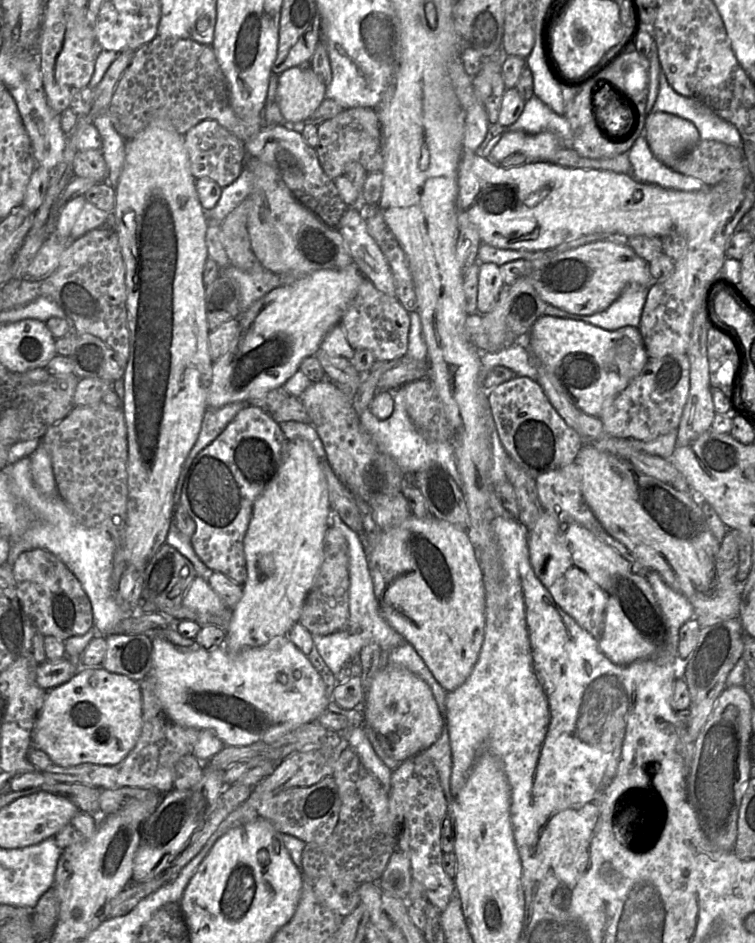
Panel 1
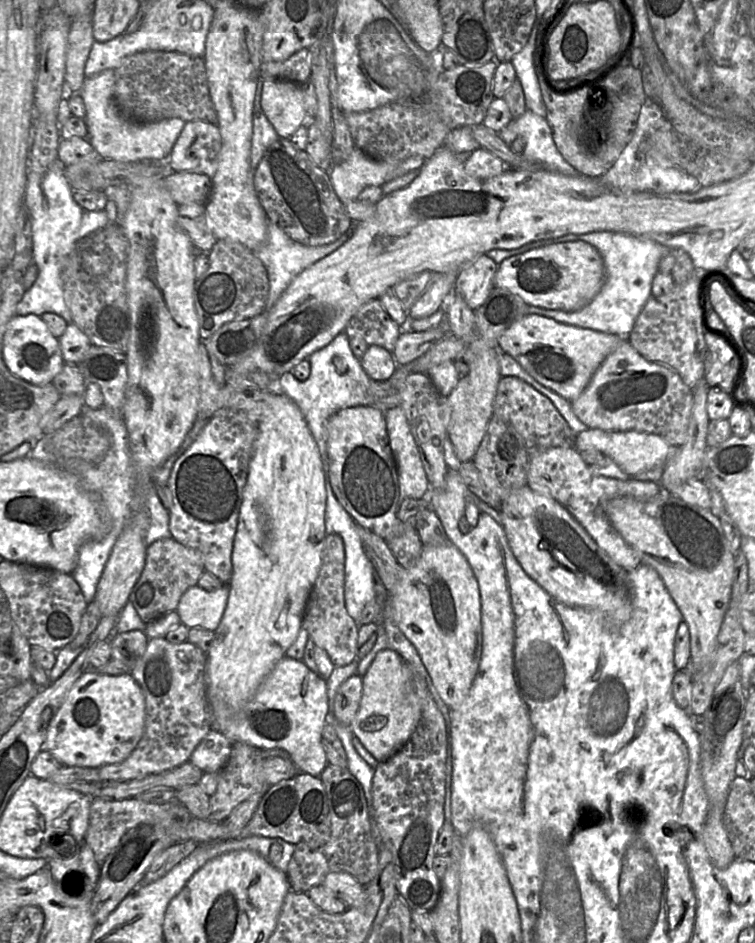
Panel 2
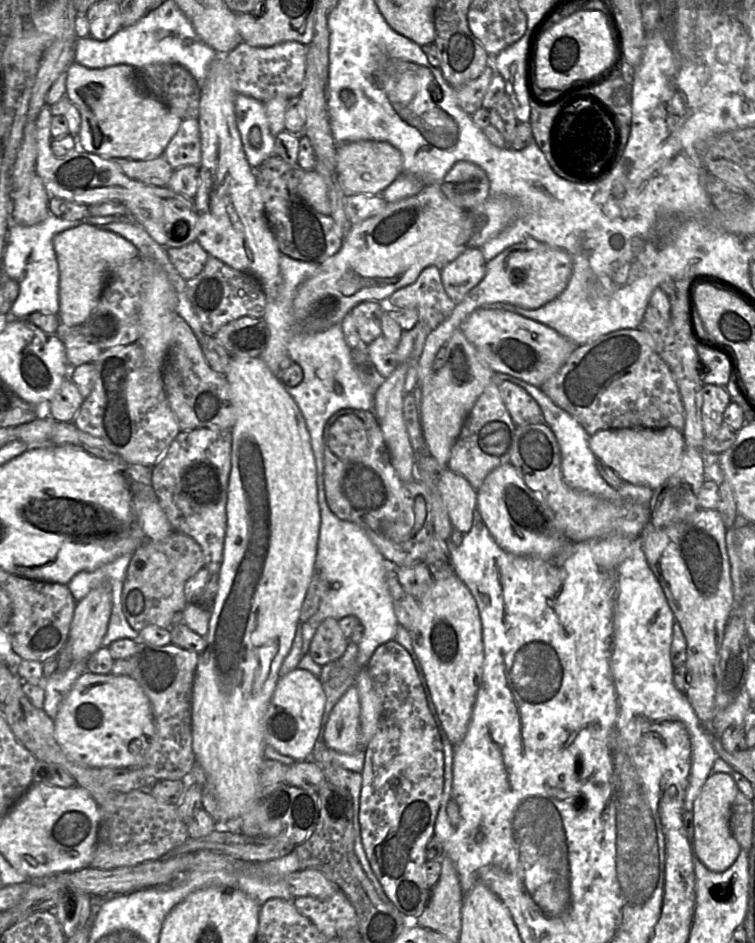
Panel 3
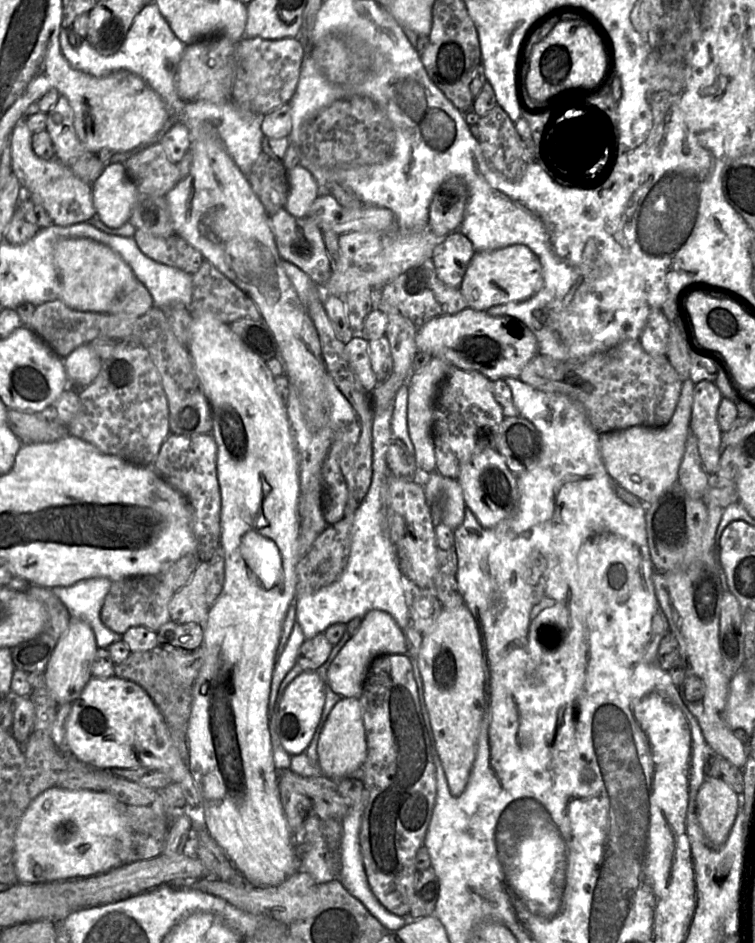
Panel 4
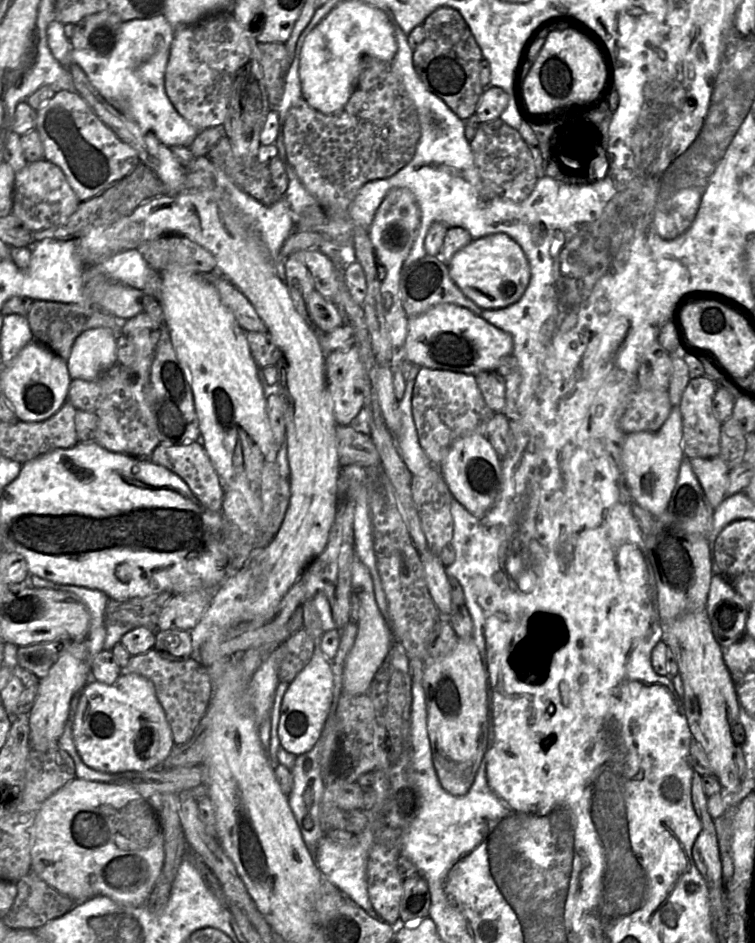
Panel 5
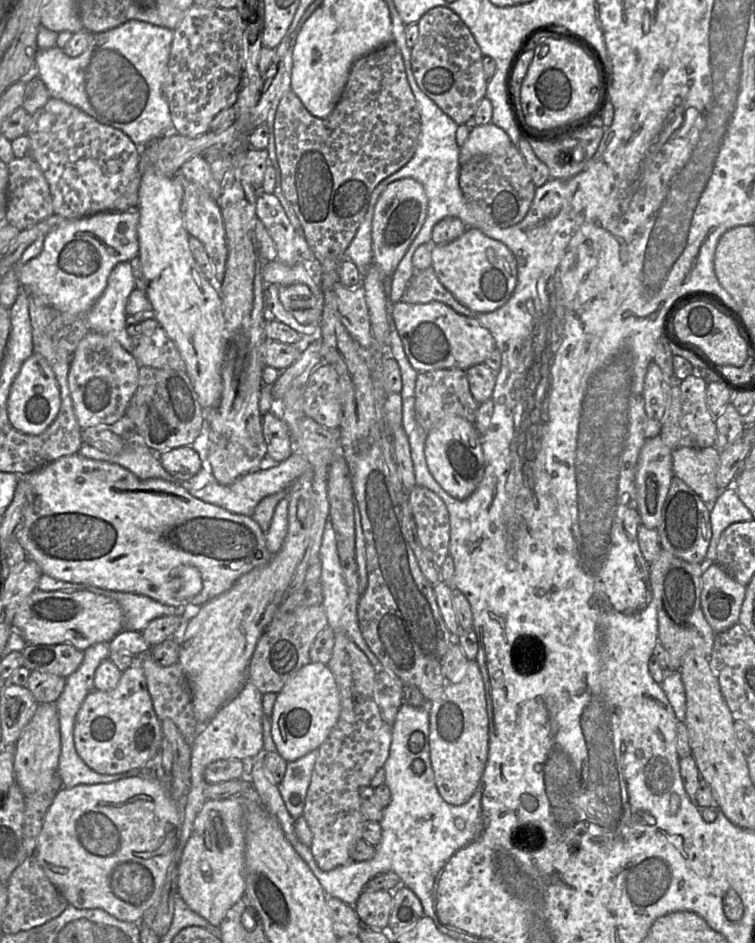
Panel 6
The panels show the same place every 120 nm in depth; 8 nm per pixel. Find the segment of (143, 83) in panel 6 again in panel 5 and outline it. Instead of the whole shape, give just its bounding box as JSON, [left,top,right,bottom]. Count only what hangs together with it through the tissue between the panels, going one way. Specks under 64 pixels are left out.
[47,15,201,147]

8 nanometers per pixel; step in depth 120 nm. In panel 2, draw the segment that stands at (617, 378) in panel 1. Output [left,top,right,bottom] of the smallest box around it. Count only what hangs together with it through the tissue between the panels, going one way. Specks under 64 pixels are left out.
[497,314,628,401]

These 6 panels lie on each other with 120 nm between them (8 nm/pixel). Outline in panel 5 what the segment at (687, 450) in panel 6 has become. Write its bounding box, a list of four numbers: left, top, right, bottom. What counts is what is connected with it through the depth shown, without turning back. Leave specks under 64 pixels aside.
[690,456,729,509]

